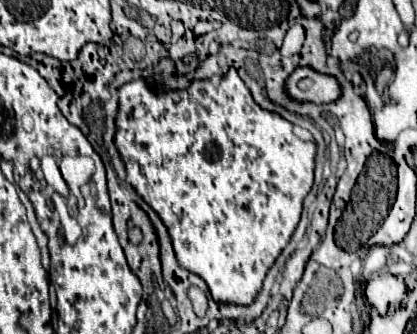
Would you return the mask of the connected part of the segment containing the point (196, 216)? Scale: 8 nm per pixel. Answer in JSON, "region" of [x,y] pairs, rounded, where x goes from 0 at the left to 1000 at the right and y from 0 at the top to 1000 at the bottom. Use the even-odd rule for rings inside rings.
{"region":[[[552,207],[547,213],[547,231],[537,237],[504,237],[504,243],[465,243],[451,266],[441,272],[417,272],[417,278],[393,278],[393,284],[374,284],[365,278],[345,243],[317,243],[317,249],[302,249],[288,272],[288,320],[283,320],[283,350],[278,350],[278,380],[283,380],[283,398],[278,398],[278,434],[283,434],[283,452],[302,488],[302,512],[307,512],[307,542],[312,554],[341,584],[341,596],[388,650],[393,674],[403,680],[403,698],[412,710],[412,734],[417,734],[417,751],[422,751],[422,775],[427,787],[480,823],[508,889],[518,901],[532,901],[532,907],[571,907],[571,913],[595,913],[609,901],[614,877],[624,871],[628,859],[628,841],[643,817],[643,805],[652,799],[652,787],[662,781],[662,769],[671,763],[671,751],[686,740],[686,728],[695,722],[715,662],[719,662],[719,638],[724,638],[724,602],[729,590],[739,584],[743,560],[748,560],[748,542],[753,542],[753,464],[758,464],[758,434],[753,428],[734,428],[734,422],[719,422],[705,398],[700,398],[700,368],[691,368],[686,356],[657,344],[657,338],[643,338],[633,326],[624,326],[595,260],[585,254],[585,243],[571,231],[566,207]]]}

